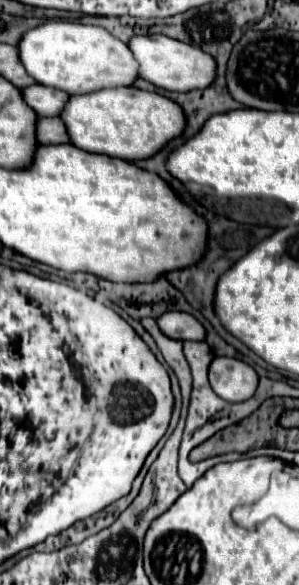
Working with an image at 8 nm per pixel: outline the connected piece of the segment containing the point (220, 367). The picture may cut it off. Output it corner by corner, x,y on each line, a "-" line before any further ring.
220,356
210,364
210,386
224,400
244,402
254,396
258,388
258,374
242,360

